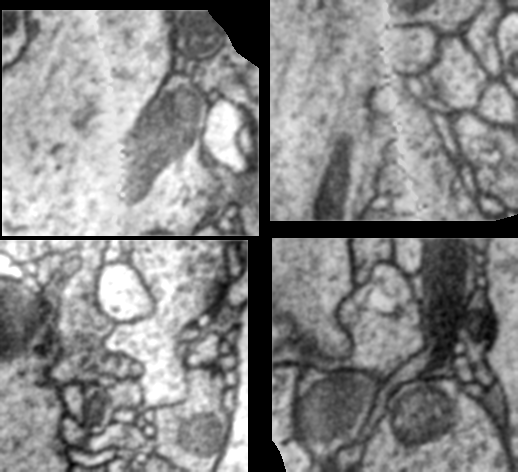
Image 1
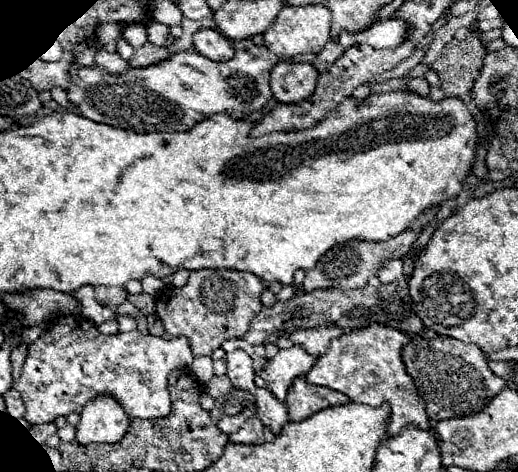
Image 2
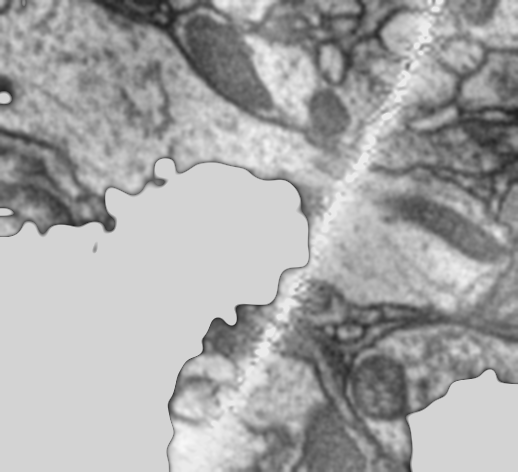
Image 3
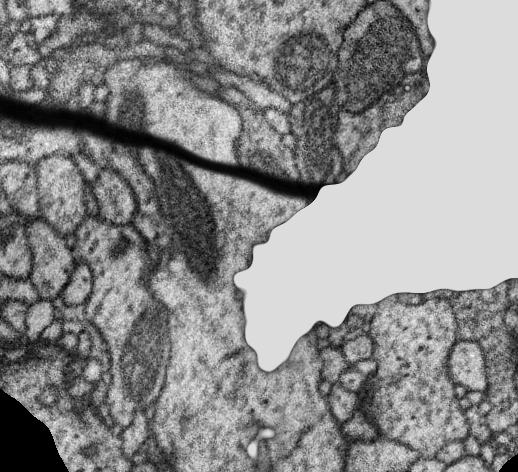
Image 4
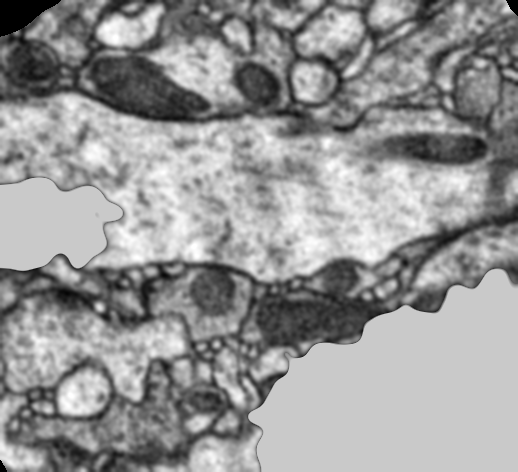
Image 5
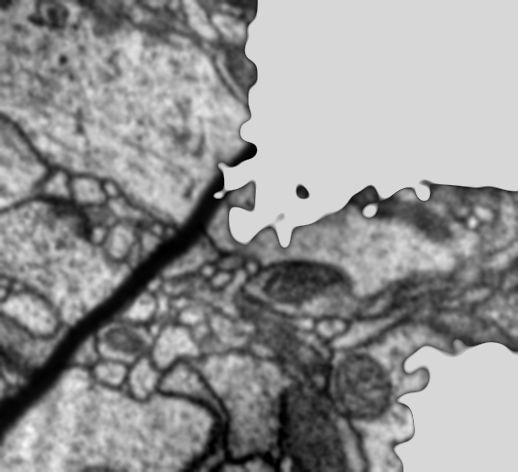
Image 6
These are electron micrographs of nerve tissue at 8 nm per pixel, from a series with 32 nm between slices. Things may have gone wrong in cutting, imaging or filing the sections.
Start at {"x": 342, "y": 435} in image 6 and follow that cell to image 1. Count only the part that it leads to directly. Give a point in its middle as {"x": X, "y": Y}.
{"x": 329, "y": 409}

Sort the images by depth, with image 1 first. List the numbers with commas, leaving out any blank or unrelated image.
1, 5, 3, 2, 4, 6

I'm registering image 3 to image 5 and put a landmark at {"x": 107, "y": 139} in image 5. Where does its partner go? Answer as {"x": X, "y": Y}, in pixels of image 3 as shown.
{"x": 168, "y": 88}

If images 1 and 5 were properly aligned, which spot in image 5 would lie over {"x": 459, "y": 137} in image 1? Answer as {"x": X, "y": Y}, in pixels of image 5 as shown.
{"x": 394, "y": 22}

